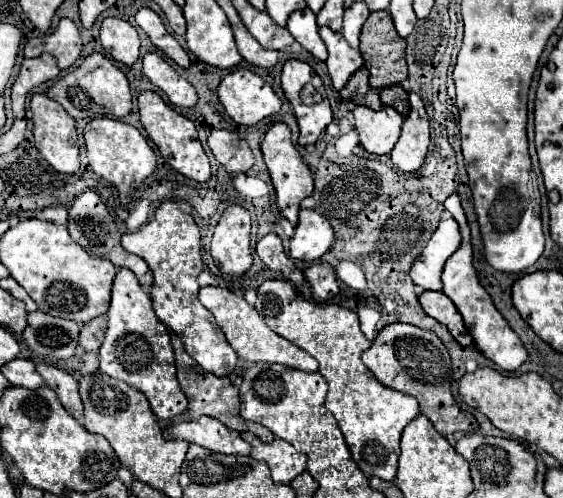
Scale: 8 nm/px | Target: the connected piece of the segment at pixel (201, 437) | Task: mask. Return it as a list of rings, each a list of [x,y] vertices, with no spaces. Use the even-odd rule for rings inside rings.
[[[201,416],[199,420],[187,420],[187,422],[169,426],[163,432],[163,436],[181,438],[181,440],[199,444],[211,452],[221,452],[221,454],[249,454],[251,452],[249,442],[245,442],[239,432],[223,428],[223,424],[211,416]]]

